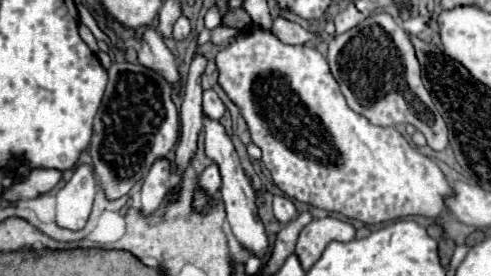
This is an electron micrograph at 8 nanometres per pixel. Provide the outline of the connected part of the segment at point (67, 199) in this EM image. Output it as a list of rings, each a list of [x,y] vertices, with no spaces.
[[[79,164],[71,180],[57,192],[57,224],[81,230],[91,214],[97,182],[91,164]]]

